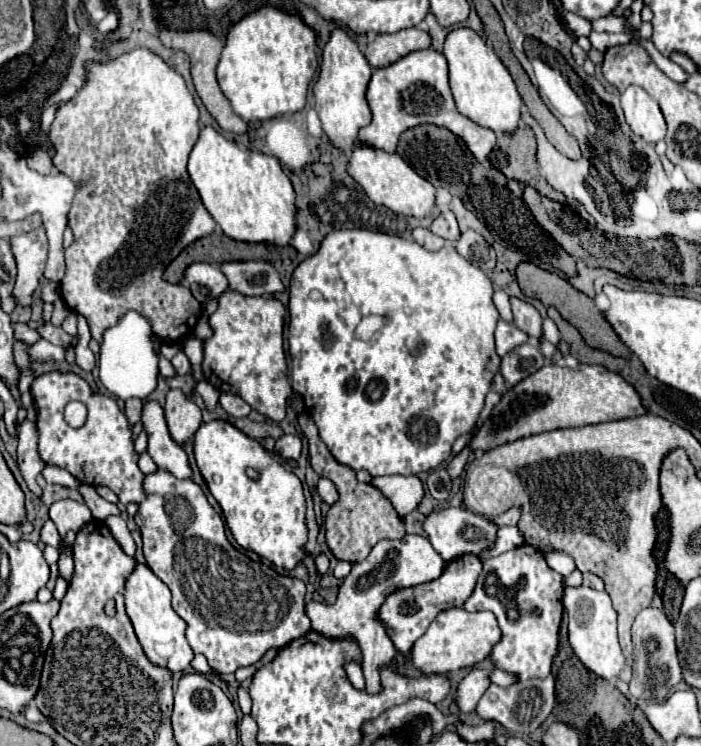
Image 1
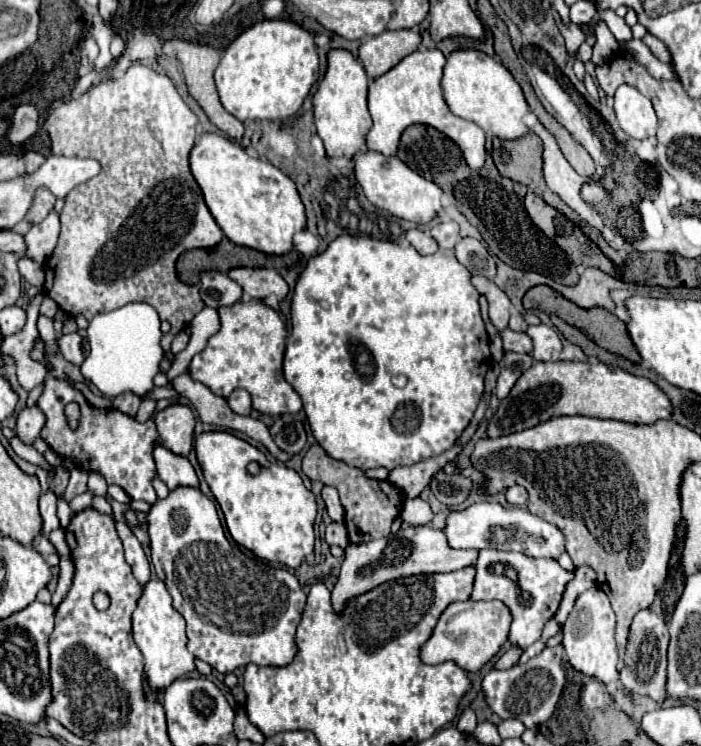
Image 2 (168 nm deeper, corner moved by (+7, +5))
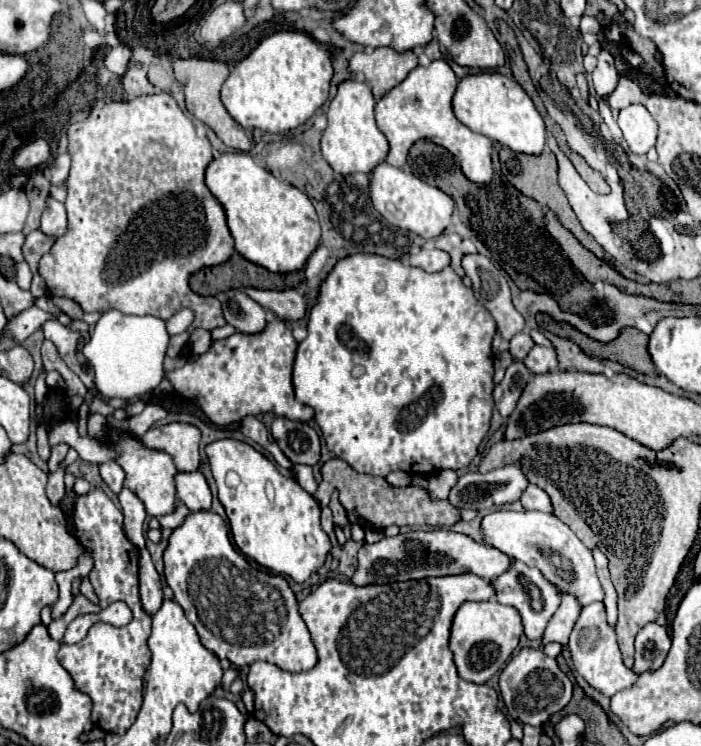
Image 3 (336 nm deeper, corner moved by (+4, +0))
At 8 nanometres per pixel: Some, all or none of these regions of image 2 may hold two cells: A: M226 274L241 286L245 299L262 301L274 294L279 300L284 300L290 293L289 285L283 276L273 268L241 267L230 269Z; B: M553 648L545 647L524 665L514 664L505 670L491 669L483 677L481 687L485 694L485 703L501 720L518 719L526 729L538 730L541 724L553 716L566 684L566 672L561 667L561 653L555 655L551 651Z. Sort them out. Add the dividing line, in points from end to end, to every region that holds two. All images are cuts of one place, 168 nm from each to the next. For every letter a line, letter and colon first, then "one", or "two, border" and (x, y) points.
A: one
B: one

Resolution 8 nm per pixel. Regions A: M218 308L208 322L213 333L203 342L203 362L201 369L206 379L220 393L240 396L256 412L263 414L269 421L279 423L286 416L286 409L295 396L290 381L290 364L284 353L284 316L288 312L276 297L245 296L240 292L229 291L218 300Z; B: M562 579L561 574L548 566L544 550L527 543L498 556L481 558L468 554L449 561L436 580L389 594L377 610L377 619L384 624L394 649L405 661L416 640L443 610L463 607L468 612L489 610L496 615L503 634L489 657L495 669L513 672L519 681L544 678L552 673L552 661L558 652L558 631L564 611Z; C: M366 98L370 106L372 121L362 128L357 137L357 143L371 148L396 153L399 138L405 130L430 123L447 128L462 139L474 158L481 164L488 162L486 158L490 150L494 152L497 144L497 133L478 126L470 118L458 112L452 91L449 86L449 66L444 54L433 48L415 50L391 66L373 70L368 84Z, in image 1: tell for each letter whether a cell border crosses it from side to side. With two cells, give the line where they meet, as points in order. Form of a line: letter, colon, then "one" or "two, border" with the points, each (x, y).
A: one
B: two, border (481, 558), (481, 571), (473, 587), (473, 592), (463, 603), (464, 606)
C: one

